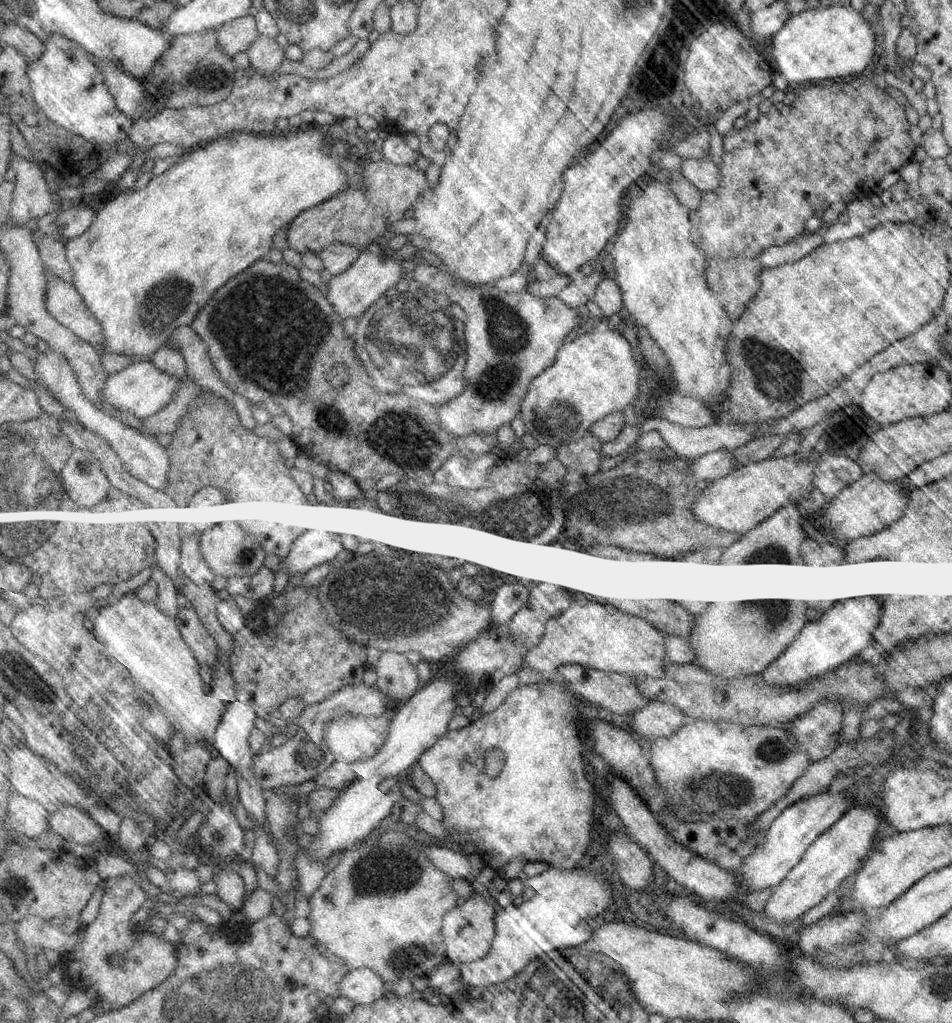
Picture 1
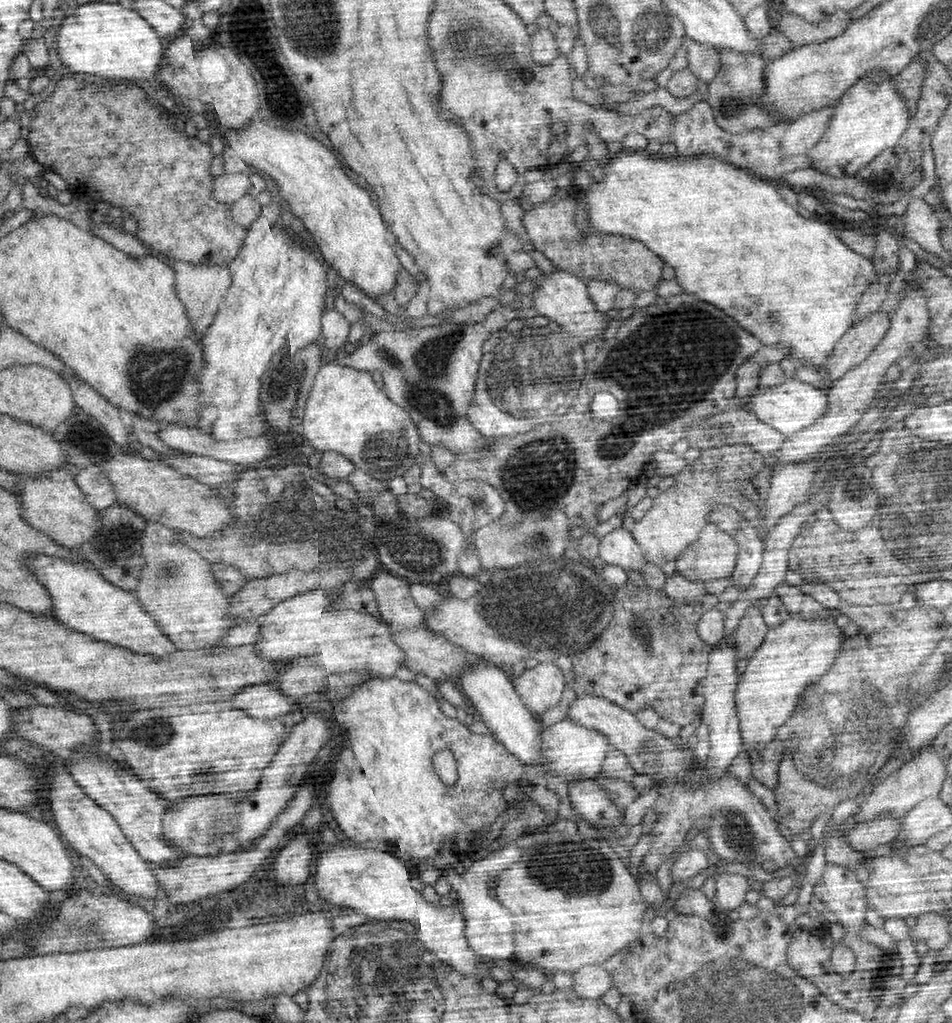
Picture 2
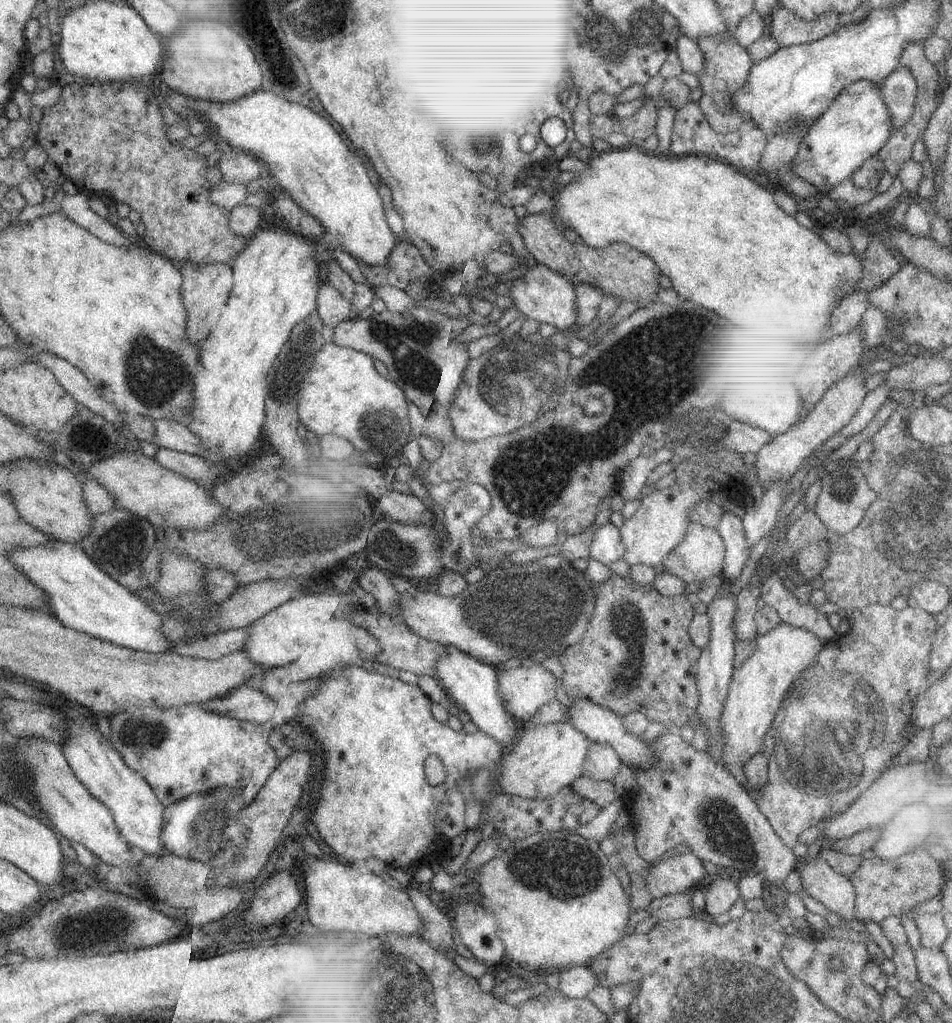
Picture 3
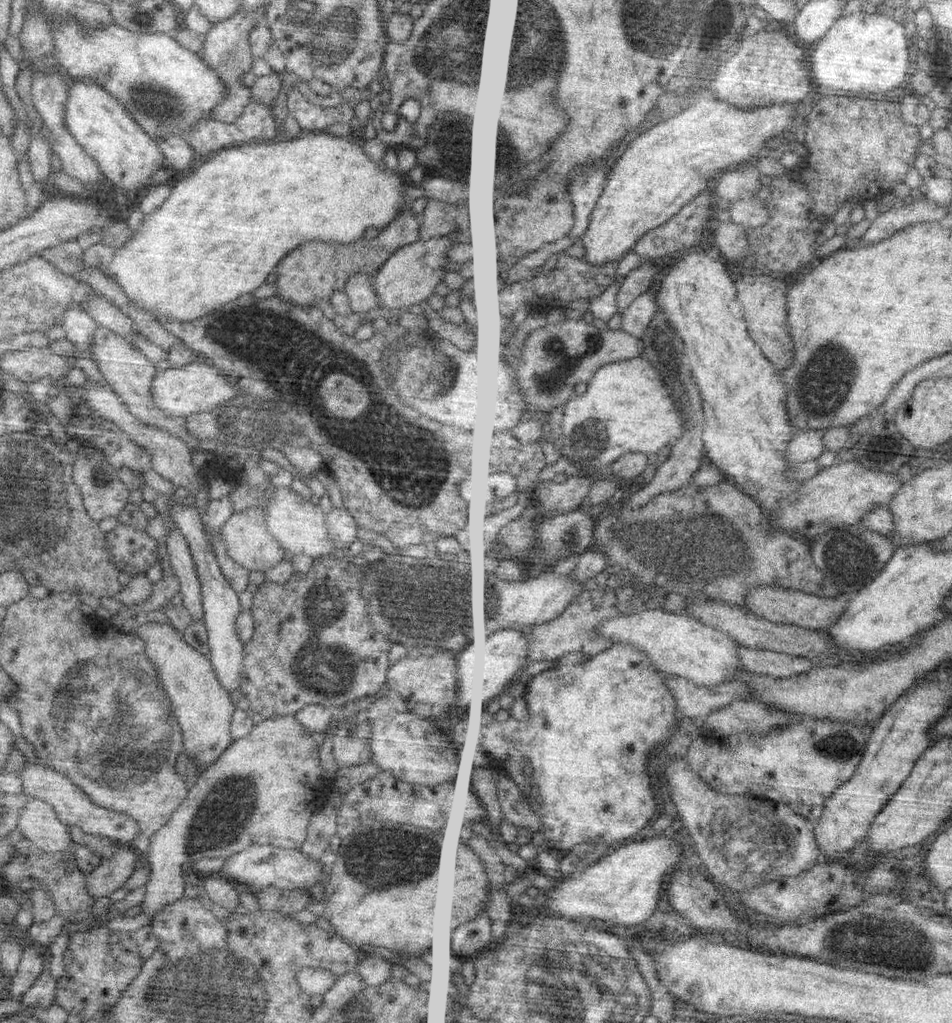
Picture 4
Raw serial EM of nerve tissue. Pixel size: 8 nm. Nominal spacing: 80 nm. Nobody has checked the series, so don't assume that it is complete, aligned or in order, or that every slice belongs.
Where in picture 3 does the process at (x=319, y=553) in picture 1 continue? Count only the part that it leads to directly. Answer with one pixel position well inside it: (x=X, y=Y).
(x=606, y=547)

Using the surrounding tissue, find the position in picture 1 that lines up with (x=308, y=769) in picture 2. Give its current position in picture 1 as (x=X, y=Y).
(x=629, y=788)

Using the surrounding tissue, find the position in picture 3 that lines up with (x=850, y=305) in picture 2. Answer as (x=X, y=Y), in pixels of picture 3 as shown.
(x=843, y=305)

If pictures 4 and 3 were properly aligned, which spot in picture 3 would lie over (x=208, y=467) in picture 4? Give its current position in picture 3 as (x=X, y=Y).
(x=730, y=479)

